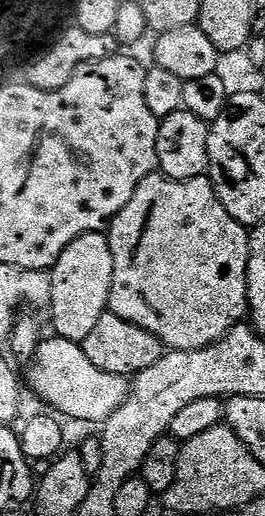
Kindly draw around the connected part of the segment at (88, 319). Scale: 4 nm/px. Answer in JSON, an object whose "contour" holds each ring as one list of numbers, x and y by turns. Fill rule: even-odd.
{"contour":[[105,232,80,235,68,243,68,247,64,247,64,255,60,255,49,274,52,295,48,312,54,320,53,332,69,341,81,343,95,329,100,315,107,313,110,308,114,264,109,236]]}

